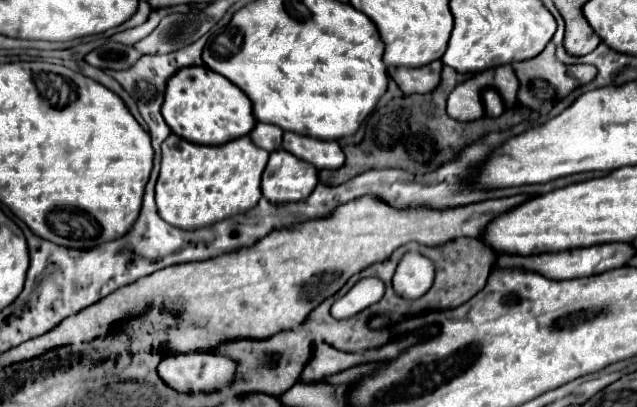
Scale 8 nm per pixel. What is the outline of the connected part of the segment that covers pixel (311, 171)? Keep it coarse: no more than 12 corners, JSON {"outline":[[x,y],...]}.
{"outline":[[278,149],[262,173],[274,203],[310,195],[318,169]]}

